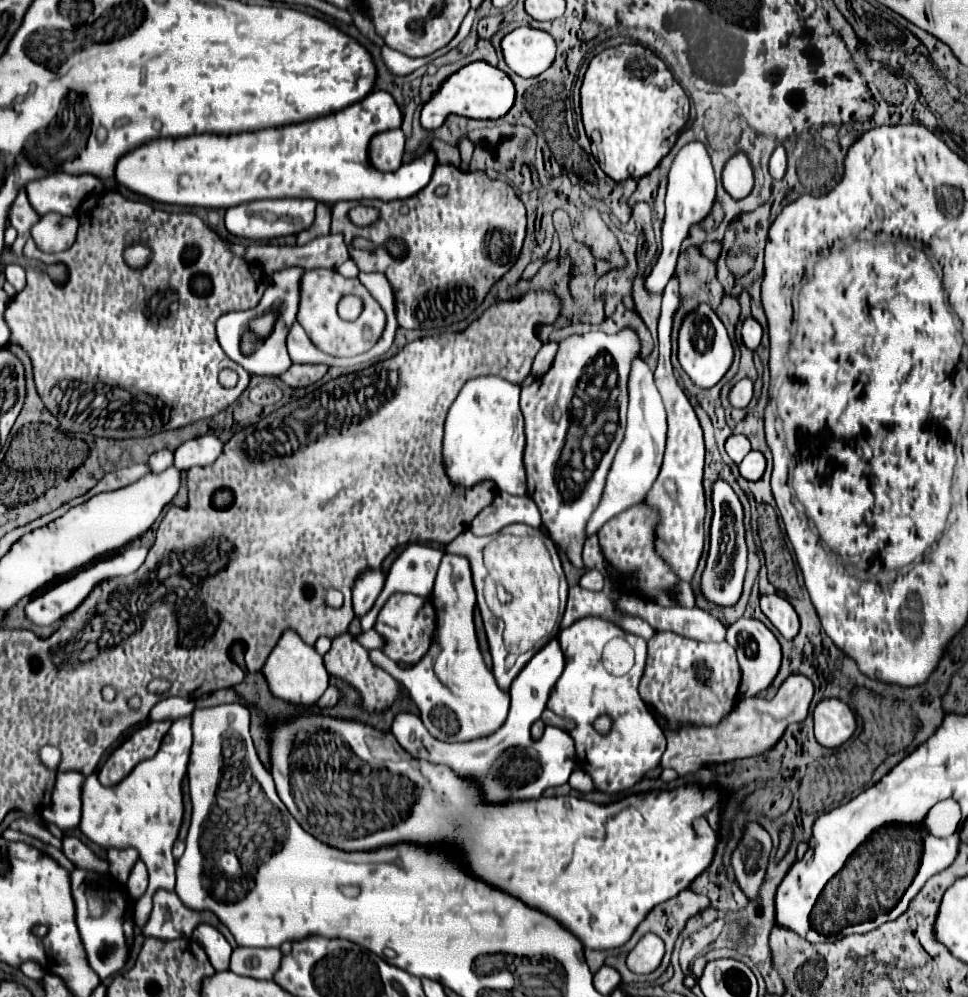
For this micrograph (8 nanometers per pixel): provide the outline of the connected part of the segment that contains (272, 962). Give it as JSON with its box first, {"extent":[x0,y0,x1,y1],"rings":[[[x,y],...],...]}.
{"extent":[229,949,281,979],"rings":[[[235,949],[229,969],[237,975],[271,979],[281,963],[279,949]]]}

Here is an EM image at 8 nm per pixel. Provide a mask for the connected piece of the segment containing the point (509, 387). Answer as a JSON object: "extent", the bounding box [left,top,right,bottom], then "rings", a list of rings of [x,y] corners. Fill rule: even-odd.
{"extent":[443,377,527,495],"rings":[[[475,377],[463,385],[461,393],[449,407],[443,437],[443,465],[449,483],[455,489],[467,491],[481,481],[493,481],[499,491],[511,495],[527,493],[523,465],[525,433],[519,391],[519,385],[499,377]]]}

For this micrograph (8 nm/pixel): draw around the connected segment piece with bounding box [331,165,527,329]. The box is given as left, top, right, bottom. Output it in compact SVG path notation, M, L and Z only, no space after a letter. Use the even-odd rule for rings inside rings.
M437 165L433 173L433 181L421 189L417 195L403 201L365 201L365 207L375 207L379 211L379 219L367 227L355 225L349 219L349 211L357 207L355 201L339 201L333 205L333 223L331 233L343 233L345 243L349 245L353 237L365 237L373 241L373 251L349 249L351 259L357 263L359 271L379 271L385 273L391 281L395 293L397 321L403 329L445 329L455 323L465 321L487 297L489 289L499 281L519 259L525 239L525 205L515 195L515 191L501 181L489 179L483 171L461 171L453 165ZM445 187L445 193L439 193ZM389 241L403 243L403 255L393 257L387 251Z

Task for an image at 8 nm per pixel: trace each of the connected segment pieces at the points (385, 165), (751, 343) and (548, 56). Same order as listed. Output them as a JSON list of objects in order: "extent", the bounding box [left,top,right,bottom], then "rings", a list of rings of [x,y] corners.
[{"extent":[369,129,405,171],"rings":[[[391,129],[387,133],[379,133],[371,139],[369,157],[377,171],[397,171],[403,159],[405,135],[401,129]]]},{"extent":[743,317,763,349],"rings":[[[747,317],[745,323],[743,323],[743,343],[749,349],[757,349],[759,343],[761,343],[761,337],[763,337],[761,325],[753,317]]]},{"extent":[501,27,555,77],"rings":[[[519,27],[501,41],[505,63],[521,77],[537,77],[555,61],[555,39],[533,27]]]}]

